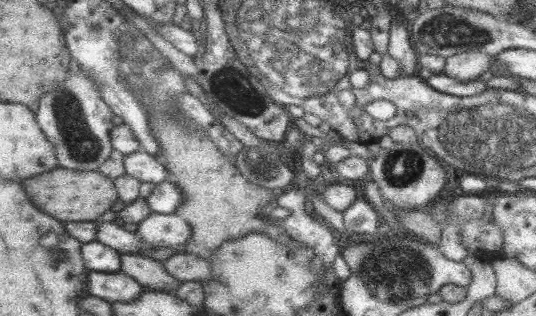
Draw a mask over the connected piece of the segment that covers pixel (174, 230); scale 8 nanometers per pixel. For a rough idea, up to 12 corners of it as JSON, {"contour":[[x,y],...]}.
{"contour":[[152,213],[137,223],[147,246],[184,246],[190,227],[174,214]]}

